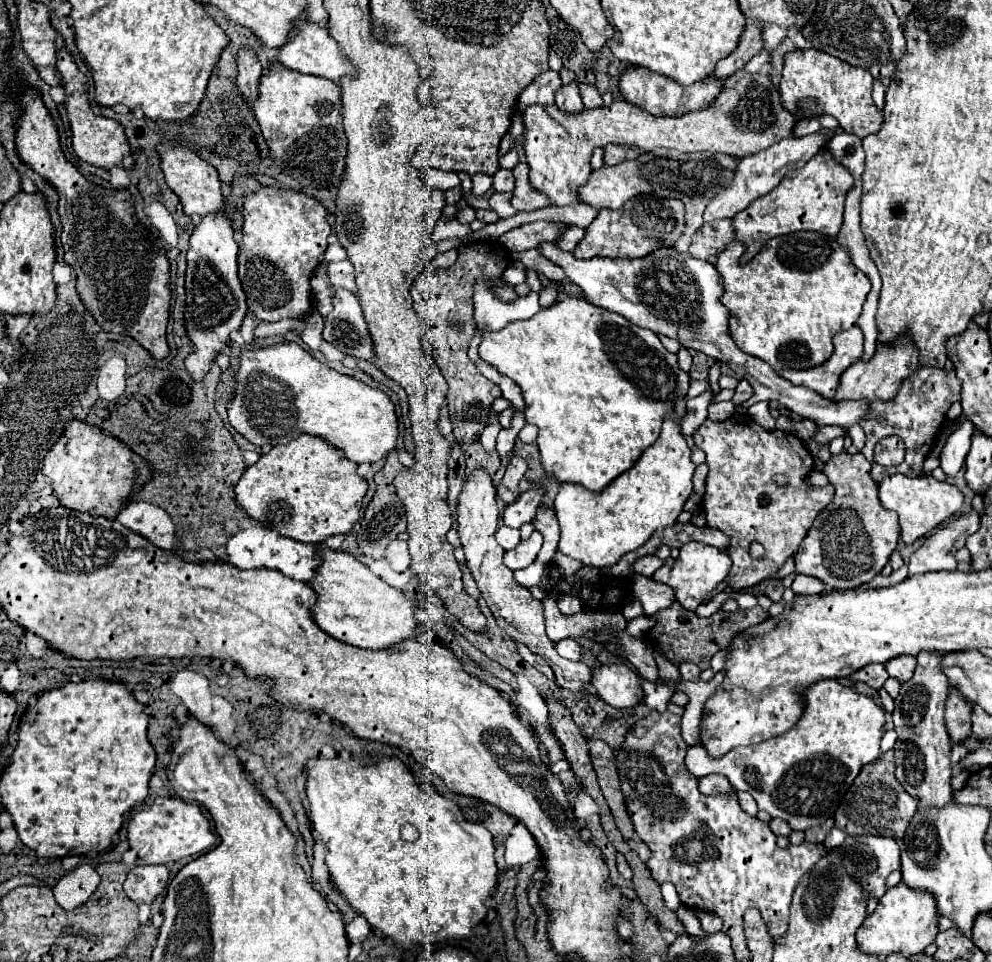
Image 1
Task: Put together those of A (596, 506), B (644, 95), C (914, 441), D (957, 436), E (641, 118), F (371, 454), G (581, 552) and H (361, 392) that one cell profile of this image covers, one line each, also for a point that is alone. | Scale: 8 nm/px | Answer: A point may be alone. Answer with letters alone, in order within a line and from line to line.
A G
B
C
D
E
F H

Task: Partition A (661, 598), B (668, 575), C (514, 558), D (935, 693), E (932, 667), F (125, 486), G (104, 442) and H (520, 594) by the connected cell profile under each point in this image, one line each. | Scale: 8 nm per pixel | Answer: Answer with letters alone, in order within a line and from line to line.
A
B
C
D E
F G
H

